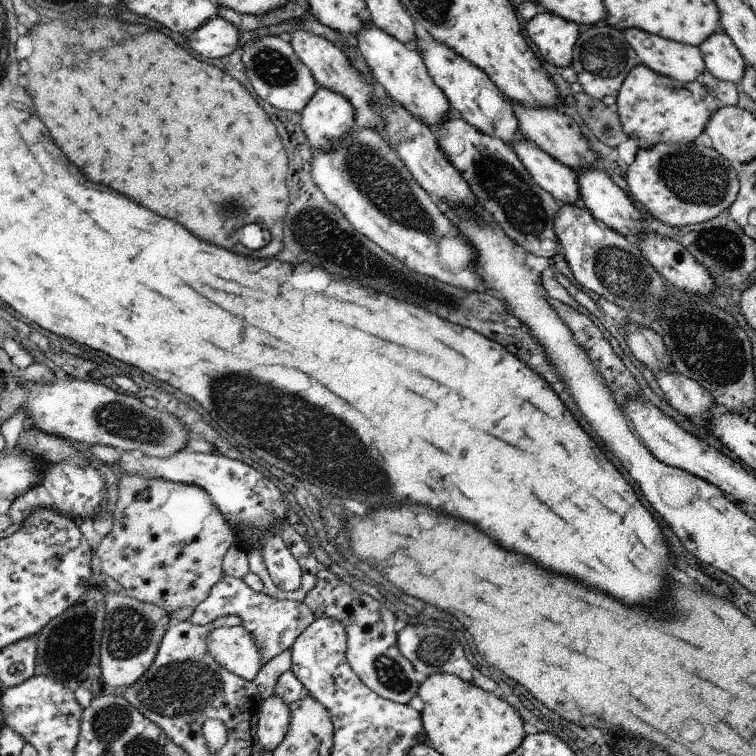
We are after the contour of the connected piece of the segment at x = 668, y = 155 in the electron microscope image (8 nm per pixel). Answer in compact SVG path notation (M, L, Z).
M659 143L650 149L638 149L634 162L625 169L625 182L628 185L628 196L646 208L652 217L668 226L680 228L686 224L698 224L712 219L736 201L739 192L736 165L723 159L714 148L687 143Z

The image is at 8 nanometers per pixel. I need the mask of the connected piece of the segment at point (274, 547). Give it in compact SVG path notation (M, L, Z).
M280 536L263 537L261 553L270 579L277 588L293 592L301 586L302 570L296 555L285 546Z

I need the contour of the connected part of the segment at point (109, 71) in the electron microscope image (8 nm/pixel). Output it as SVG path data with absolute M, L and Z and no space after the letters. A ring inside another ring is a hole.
M102 18L102 20L52 20L50 24L40 24L30 32L32 40L34 40L34 52L28 56L28 64L30 70L26 74L28 78L28 92L30 96L34 96L34 104L38 104L38 116L42 116L42 122L46 124L46 128L50 128L50 136L54 136L54 142L58 144L58 148L62 148L62 152L66 152L66 156L70 156L70 160L74 160L74 166L82 168L82 172L86 172L88 180L94 180L94 184L104 184L108 188L114 188L126 196L130 196L132 200L138 200L138 204L150 208L152 212L158 212L160 216L178 220L180 224L186 224L186 228L190 228L190 232L194 232L194 236L198 236L200 240L206 240L210 244L222 246L226 250L250 256L250 258L262 258L262 256L276 256L282 250L282 230L284 230L284 216L286 216L286 208L290 204L288 200L288 188L286 188L286 172L288 172L288 158L286 158L286 150L282 146L282 140L274 128L274 124L270 122L268 114L256 104L256 100L248 94L248 90L236 82L234 78L230 78L228 74L224 74L222 70L218 70L216 66L204 64L200 60L196 60L194 56L190 56L184 48L180 48L172 38L168 38L166 34L146 28L144 24L126 24L114 18ZM250 222L262 222L262 228L268 230L272 234L270 244L266 244L262 250L248 250L242 246L242 242L238 240L236 232Z

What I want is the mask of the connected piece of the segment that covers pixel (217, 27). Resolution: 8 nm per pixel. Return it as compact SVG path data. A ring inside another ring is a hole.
M214 17L202 24L197 31L190 34L190 48L192 52L210 58L223 58L231 54L238 44L238 30L236 26L221 17Z

